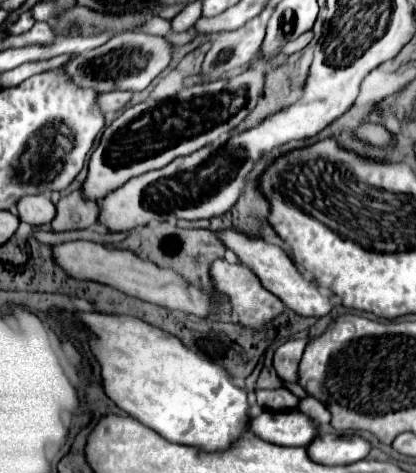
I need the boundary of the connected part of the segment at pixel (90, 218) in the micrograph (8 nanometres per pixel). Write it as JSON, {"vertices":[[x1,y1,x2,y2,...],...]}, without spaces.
{"vertices":[[75,190,57,202,57,216,51,222,51,232,85,230,97,222,99,206,97,202,83,200,81,192]]}

